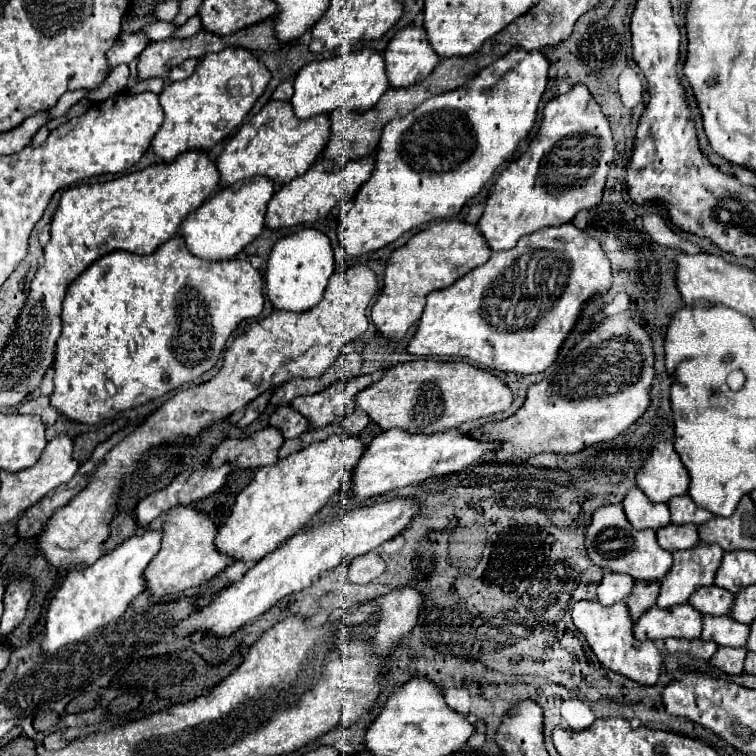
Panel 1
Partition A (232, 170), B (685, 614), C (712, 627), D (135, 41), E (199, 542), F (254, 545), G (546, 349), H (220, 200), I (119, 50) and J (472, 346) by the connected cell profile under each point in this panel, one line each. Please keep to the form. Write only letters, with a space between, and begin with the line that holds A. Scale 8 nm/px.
A
B
C
D I
E
F
G J
H

